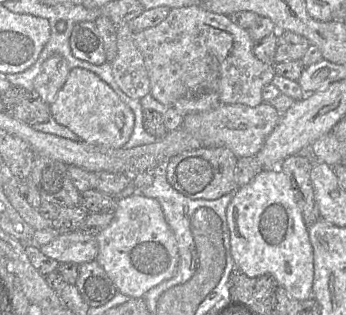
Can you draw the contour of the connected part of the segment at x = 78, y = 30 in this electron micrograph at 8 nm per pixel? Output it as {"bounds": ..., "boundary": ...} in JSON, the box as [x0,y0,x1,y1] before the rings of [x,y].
{"bounds":[70,22,106,65],"boundary":[[[94,22],[76,23],[71,31],[70,48],[74,57],[94,65],[106,62],[102,38]]]}

